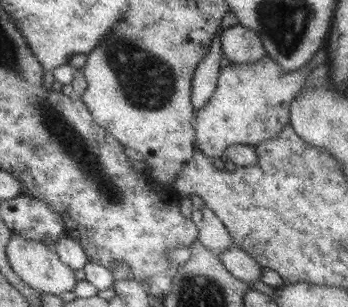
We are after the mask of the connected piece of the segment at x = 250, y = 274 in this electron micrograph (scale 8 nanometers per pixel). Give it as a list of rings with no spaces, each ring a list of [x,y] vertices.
[[[236,245],[227,248],[227,250],[223,250],[217,257],[221,261],[221,264],[235,278],[249,284],[260,281],[262,266],[251,255],[243,252]]]

